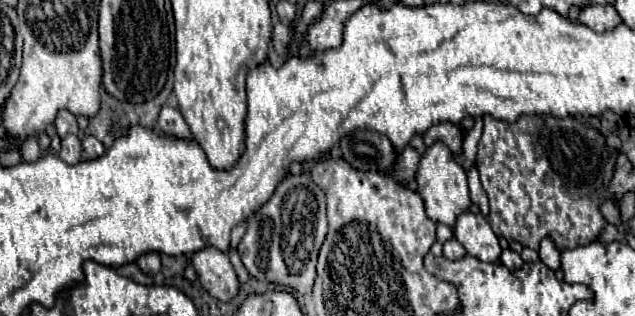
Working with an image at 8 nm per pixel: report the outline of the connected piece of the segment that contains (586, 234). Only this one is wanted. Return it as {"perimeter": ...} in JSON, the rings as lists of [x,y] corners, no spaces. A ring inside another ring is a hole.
{"perimeter":[[[484,116],[484,132],[478,142],[476,166],[480,170],[482,188],[490,200],[490,224],[498,236],[516,240],[522,246],[538,250],[542,238],[550,236],[560,250],[586,246],[602,232],[606,220],[602,218],[598,204],[610,194],[606,186],[612,178],[616,164],[616,150],[612,150],[598,130],[572,116],[522,116],[514,124]]]}

